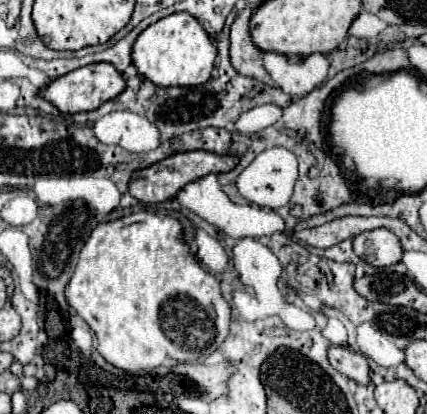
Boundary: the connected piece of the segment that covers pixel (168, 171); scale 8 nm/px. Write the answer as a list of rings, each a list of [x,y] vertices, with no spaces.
[[[184,151],[184,153],[174,153],[146,169],[140,169],[132,175],[130,183],[128,183],[128,189],[130,189],[130,195],[136,197],[138,201],[142,203],[162,203],[162,201],[170,201],[186,183],[190,181],[196,181],[208,173],[224,173],[224,171],[230,171],[234,169],[234,165],[238,163],[236,157],[222,157],[222,155],[216,155],[216,153],[210,153],[210,151]]]

